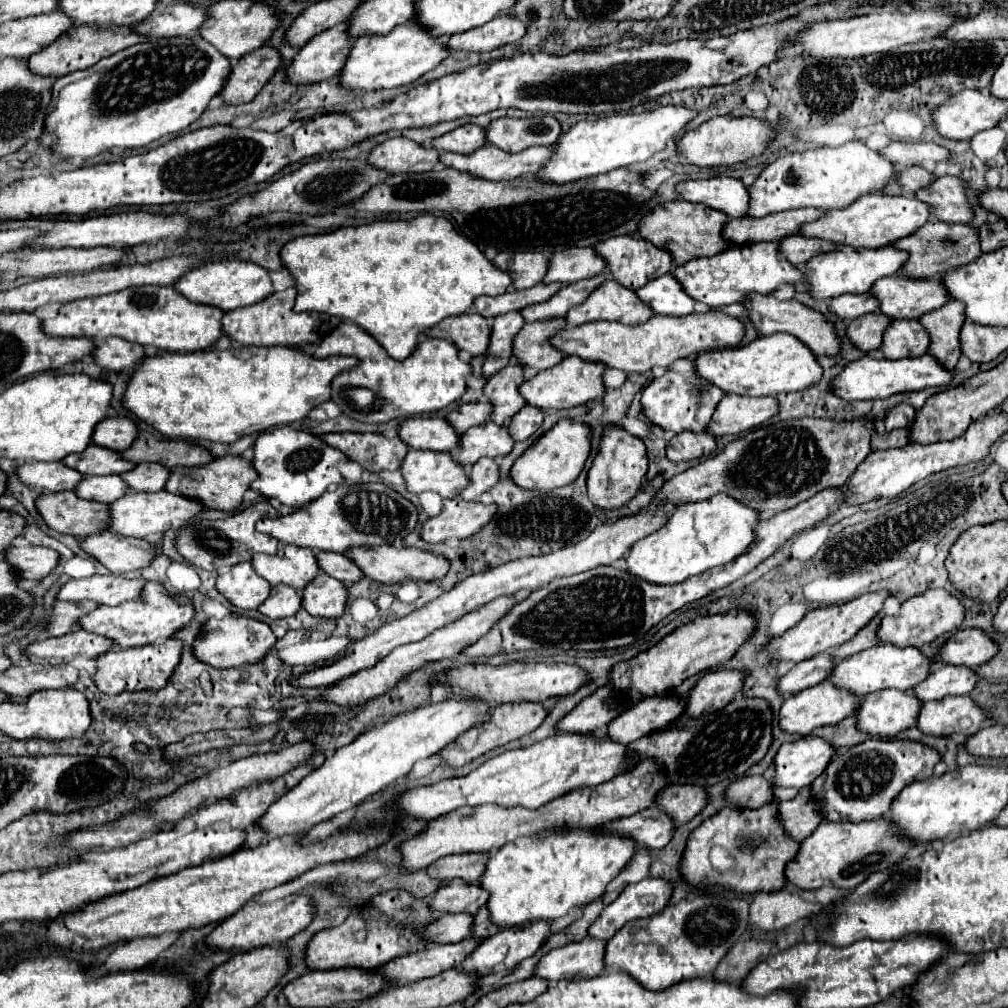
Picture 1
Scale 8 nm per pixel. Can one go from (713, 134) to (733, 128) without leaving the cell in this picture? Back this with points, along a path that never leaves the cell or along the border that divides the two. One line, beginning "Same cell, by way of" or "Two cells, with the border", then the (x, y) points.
Same cell, by way of (716, 138)

